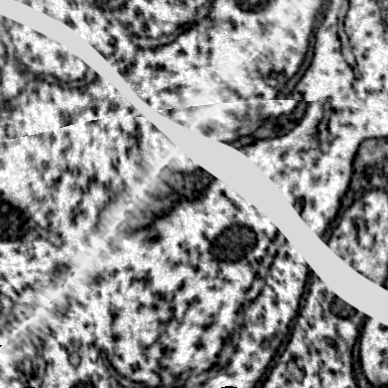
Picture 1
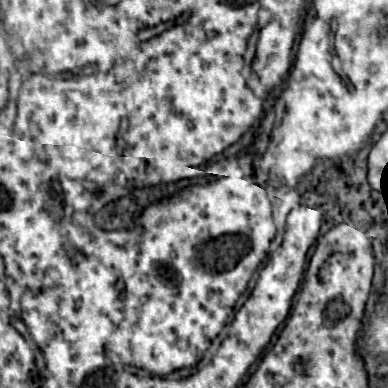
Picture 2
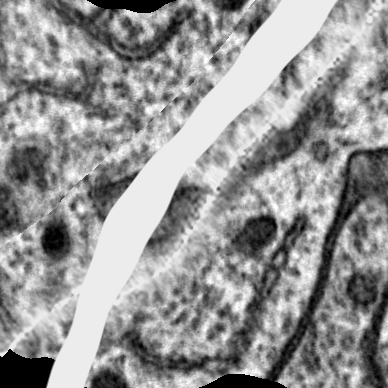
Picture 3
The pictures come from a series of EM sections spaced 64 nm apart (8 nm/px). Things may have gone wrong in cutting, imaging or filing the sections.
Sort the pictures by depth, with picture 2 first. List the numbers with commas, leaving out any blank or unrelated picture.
2, 1, 3

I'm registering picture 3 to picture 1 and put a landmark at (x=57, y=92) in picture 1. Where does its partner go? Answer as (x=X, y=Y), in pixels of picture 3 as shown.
(x=48, y=98)

